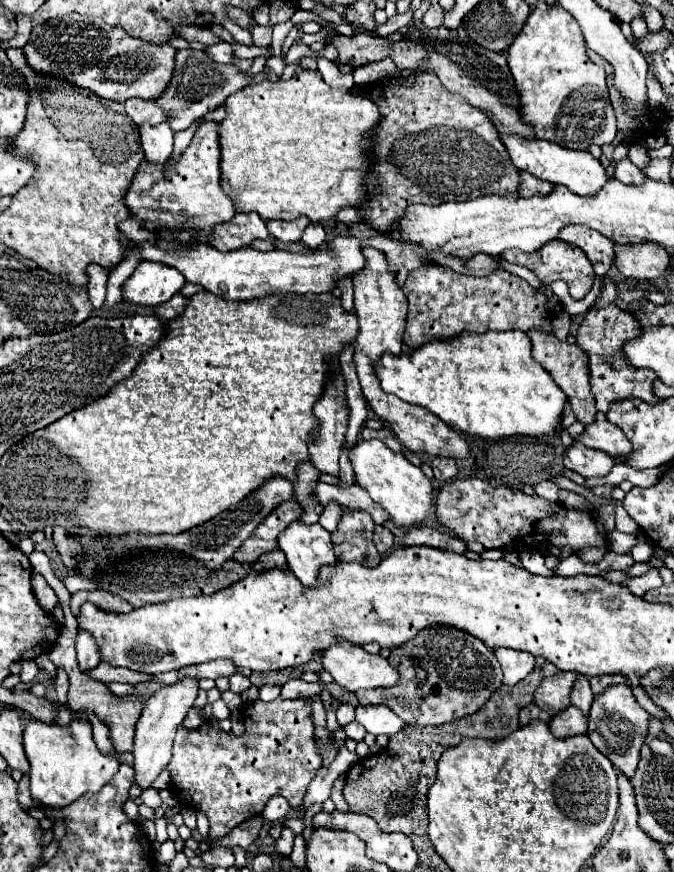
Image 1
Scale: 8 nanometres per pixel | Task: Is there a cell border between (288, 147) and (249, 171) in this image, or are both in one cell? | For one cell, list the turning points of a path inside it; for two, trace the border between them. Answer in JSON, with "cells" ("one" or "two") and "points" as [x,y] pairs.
{"cells":"one","points":[[270,155],[264,167]]}

